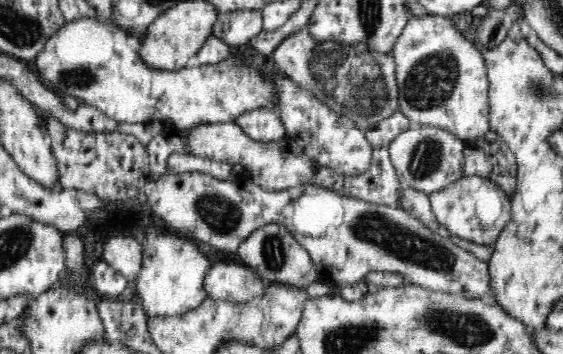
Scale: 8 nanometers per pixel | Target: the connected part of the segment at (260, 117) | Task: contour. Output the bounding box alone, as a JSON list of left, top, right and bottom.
[234,108,286,144]

